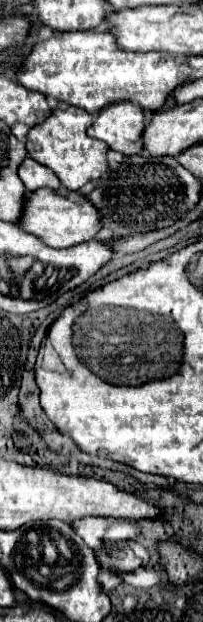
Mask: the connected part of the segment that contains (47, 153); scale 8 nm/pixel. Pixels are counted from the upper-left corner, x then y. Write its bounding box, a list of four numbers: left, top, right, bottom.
[27,106,109,190]

